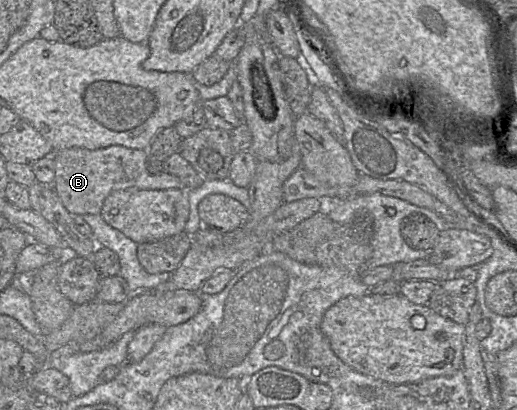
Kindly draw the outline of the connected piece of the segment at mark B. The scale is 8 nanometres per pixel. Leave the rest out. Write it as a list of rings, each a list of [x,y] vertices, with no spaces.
[[[121,145],[89,150],[68,148],[53,154],[55,160],[55,179],[53,188],[64,207],[71,214],[100,214],[106,197],[116,190],[126,188],[174,189],[182,188],[180,179],[162,171],[158,174],[147,170],[148,150],[132,149]]]

